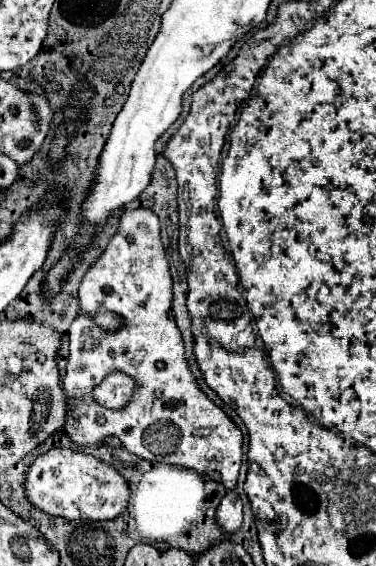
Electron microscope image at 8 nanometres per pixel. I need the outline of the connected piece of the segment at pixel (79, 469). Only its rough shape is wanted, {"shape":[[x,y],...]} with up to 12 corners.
{"shape":[[77,450],[25,470],[25,498],[65,520],[115,520],[129,482]]}

